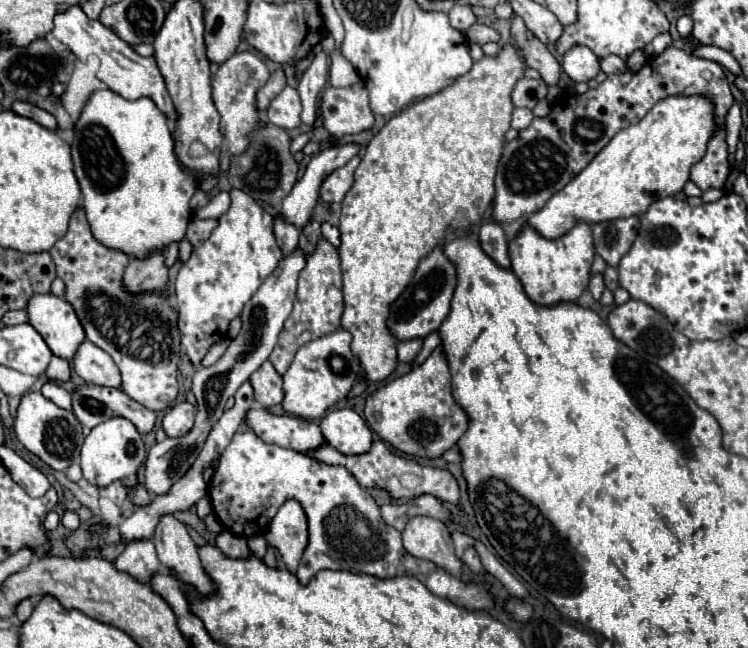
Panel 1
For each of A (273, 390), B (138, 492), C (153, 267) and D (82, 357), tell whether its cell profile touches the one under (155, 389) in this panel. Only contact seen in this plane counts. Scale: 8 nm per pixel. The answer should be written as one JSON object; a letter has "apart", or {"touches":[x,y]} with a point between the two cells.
{"A":"apart","B":"apart","C":{"touches":[130,290]},"D":{"touches":[109,356]}}

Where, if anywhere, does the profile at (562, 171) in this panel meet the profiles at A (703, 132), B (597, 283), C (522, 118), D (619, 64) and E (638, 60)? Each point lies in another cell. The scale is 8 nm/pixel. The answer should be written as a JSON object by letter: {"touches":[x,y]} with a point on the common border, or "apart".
{"A":{"touches":[633,124]},"B":"apart","C":{"touches":[529,124]},"D":{"touches":[617,73]},"E":{"touches":[639,69]}}

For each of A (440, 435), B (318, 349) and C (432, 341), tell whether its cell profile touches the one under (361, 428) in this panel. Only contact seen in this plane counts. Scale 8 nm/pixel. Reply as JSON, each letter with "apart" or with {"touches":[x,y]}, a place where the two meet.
{"A":{"touches":[367,424]},"B":{"touches":[327,411]},"C":"apart"}

